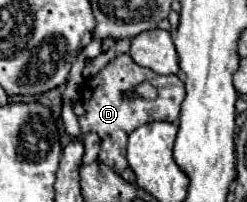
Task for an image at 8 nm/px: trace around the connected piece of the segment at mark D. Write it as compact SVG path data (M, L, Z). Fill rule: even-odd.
M120 54L112 62L108 62L106 68L102 68L96 76L86 80L86 86L82 90L80 100L82 100L82 106L86 110L82 116L78 116L82 132L84 134L96 132L100 136L102 150L98 154L98 160L104 166L112 168L116 174L122 174L128 168L126 140L136 128L140 128L142 124L148 124L148 122L158 122L158 120L164 120L164 122L176 122L178 120L180 104L184 100L184 82L174 74L160 76L160 74L132 62L132 58L128 54ZM142 82L150 82L156 88L158 96L154 100L146 100L140 96L134 96L134 98L126 96L128 90L134 90Z

